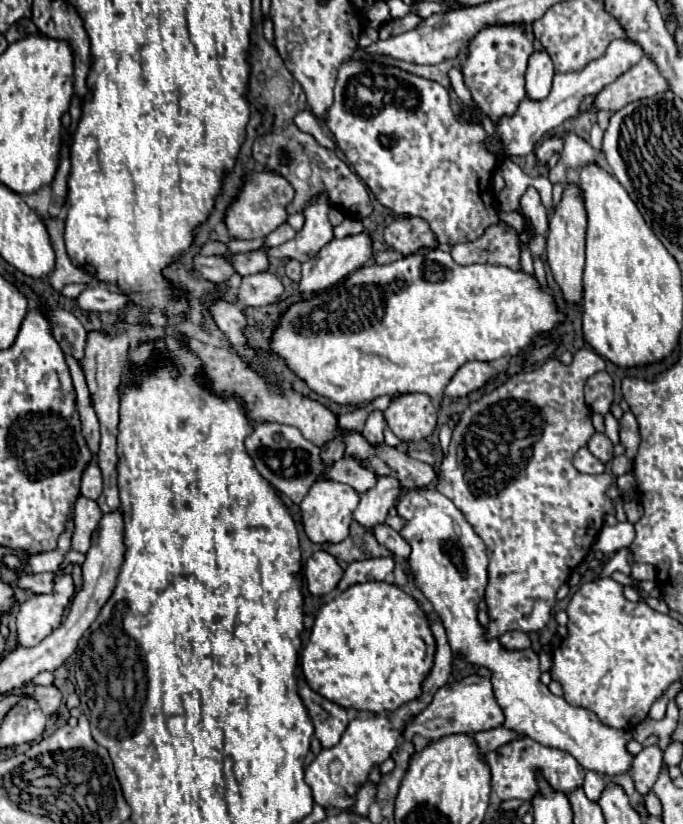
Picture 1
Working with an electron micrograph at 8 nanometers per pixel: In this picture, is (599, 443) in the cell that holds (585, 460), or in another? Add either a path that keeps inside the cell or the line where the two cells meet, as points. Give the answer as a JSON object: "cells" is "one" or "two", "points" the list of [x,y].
{"cells":"two","points":[[587,447],[590,449],[590,452],[592,452],[592,454],[594,454],[594,456],[598,458],[598,460],[601,460],[605,465],[609,466]]}

